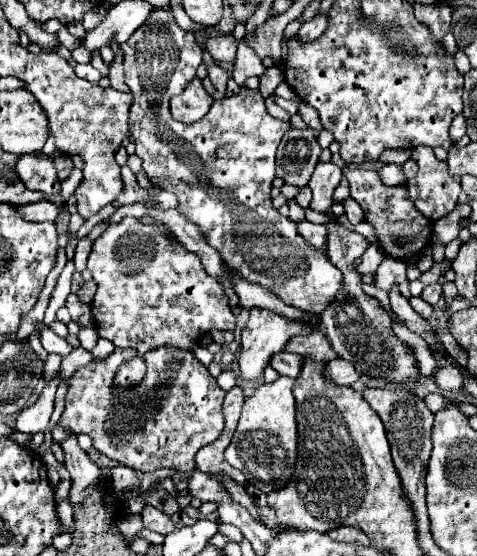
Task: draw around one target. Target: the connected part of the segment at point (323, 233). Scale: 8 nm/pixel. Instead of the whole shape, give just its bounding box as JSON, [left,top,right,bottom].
[295,219,327,251]

